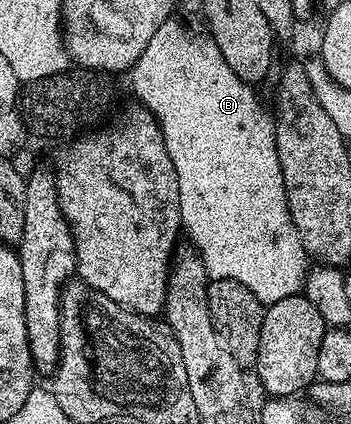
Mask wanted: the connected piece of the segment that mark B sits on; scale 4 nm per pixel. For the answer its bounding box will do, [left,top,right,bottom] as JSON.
[129,19,308,306]

